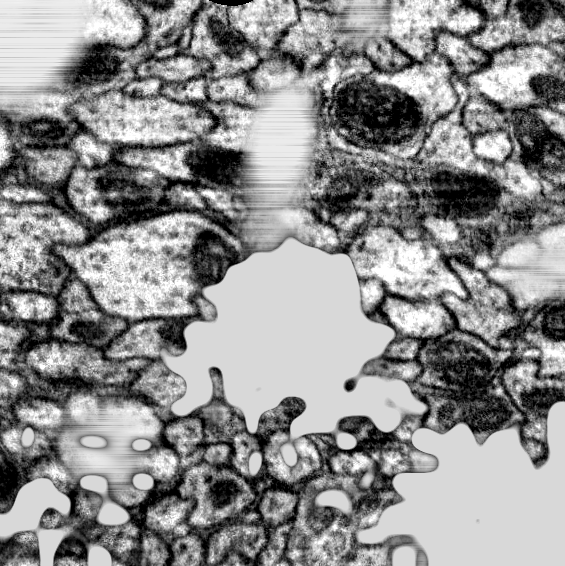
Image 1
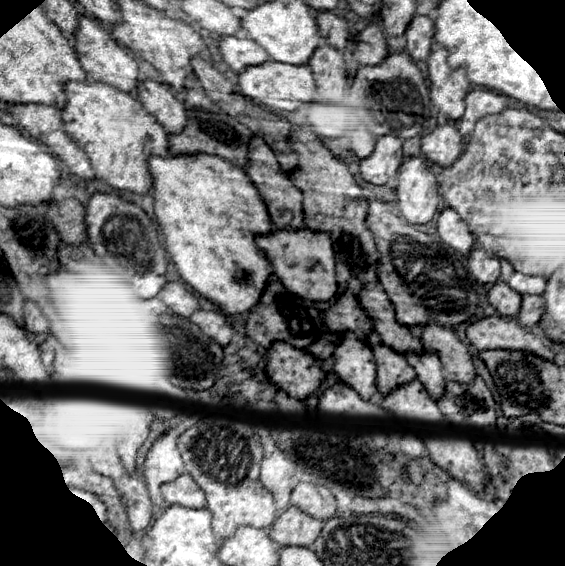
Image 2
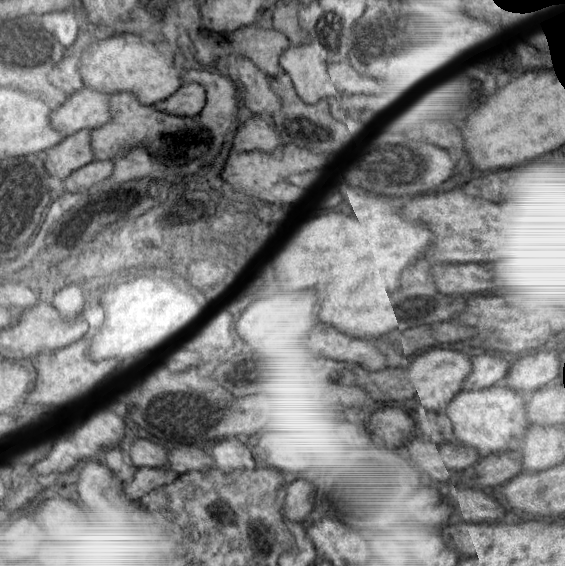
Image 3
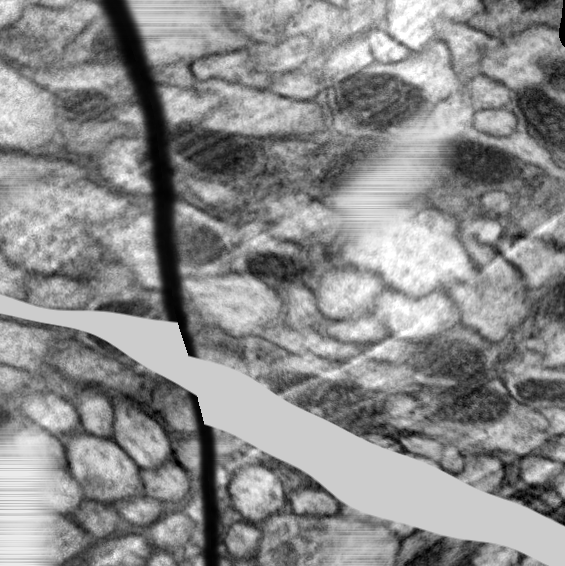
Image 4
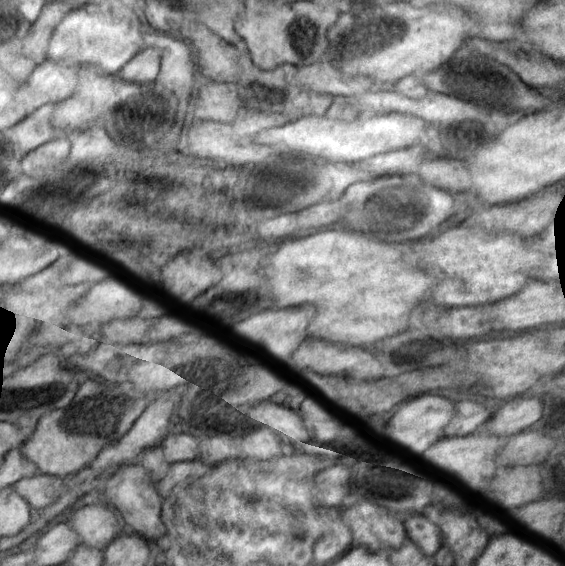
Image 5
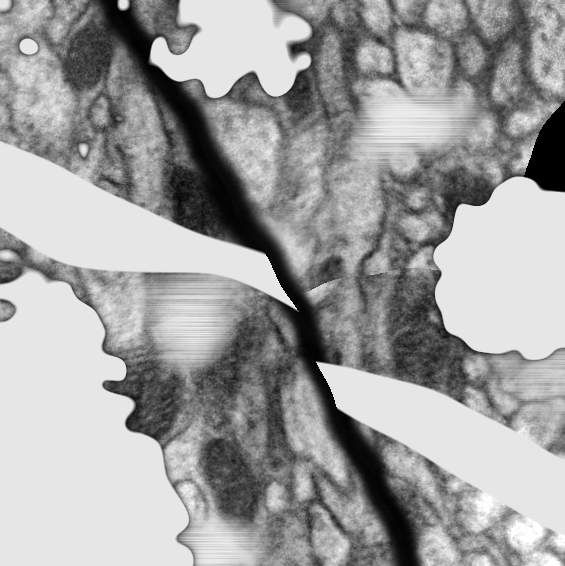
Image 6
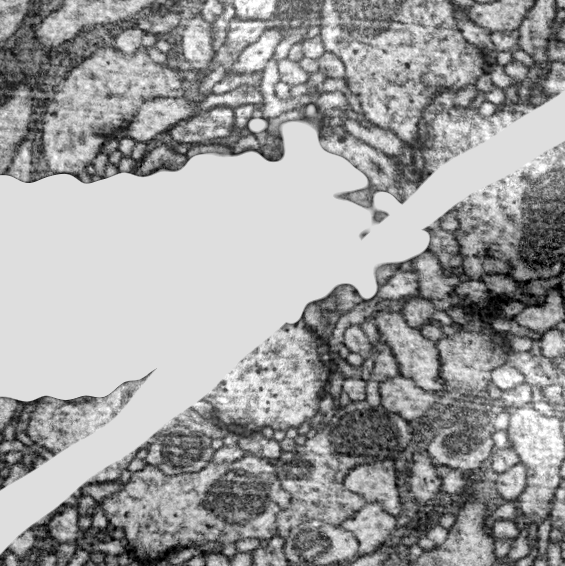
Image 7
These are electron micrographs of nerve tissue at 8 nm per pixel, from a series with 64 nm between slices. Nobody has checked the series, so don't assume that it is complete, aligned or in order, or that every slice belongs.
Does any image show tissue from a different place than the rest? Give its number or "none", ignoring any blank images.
7

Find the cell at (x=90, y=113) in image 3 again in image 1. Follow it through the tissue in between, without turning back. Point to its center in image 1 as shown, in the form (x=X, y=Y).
(x=458, y=51)

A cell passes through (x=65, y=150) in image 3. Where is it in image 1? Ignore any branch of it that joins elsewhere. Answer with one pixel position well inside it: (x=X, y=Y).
(x=478, y=115)

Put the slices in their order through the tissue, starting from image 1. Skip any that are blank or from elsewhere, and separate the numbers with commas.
1, 4, 6, 2, 5, 3

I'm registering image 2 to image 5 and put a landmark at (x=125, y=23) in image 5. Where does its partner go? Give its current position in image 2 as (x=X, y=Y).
(x=167, y=536)

